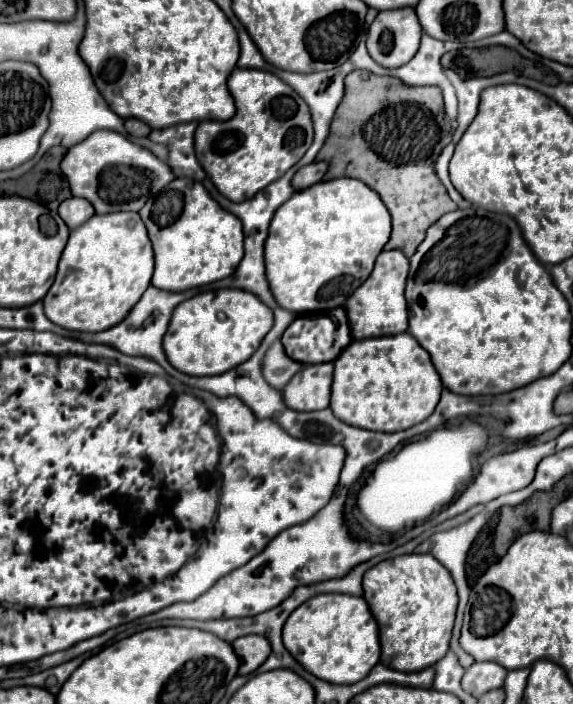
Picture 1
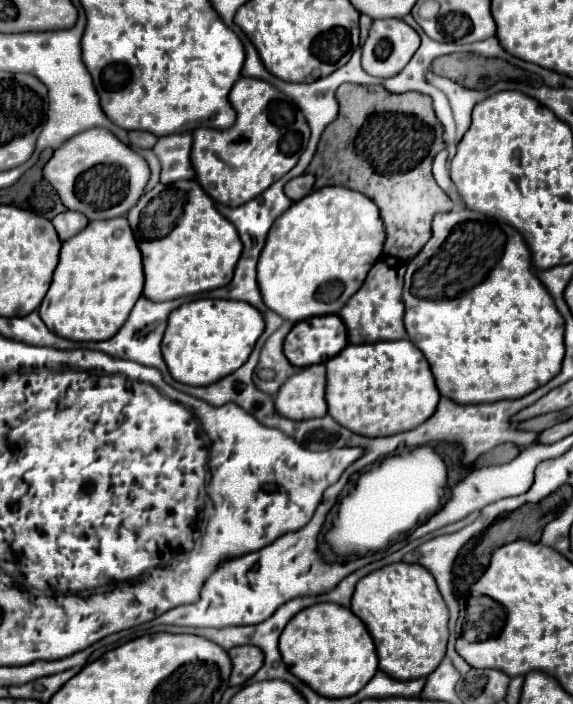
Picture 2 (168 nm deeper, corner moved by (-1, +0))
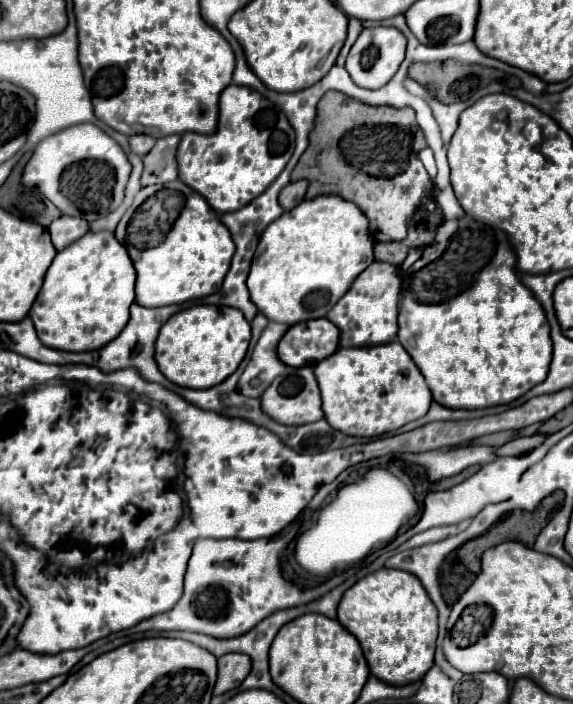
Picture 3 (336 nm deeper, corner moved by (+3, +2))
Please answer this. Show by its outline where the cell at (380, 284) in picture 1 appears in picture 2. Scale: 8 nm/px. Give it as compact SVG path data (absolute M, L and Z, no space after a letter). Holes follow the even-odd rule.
M380 258L372 272L368 272L368 280L364 280L360 292L348 300L348 304L338 312L348 328L348 340L352 344L362 342L382 342L382 340L400 340L406 336L404 328L404 302L402 302L402 289L407 265L396 258Z

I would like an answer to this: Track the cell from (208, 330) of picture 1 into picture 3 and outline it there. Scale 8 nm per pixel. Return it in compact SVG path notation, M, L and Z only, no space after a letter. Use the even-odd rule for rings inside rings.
M192 306L174 314L156 340L156 362L160 372L182 388L212 388L224 382L242 362L250 342L250 324L240 310L226 306Z

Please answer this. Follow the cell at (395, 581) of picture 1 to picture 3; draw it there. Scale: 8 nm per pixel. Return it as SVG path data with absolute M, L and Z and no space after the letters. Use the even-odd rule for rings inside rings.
M382 568L362 580L358 580L350 590L346 590L340 606L338 606L338 622L356 636L362 646L364 658L368 662L370 674L390 686L406 686L420 680L432 668L432 654L436 648L438 636L438 612L432 606L426 590L420 586L420 580L404 570Z

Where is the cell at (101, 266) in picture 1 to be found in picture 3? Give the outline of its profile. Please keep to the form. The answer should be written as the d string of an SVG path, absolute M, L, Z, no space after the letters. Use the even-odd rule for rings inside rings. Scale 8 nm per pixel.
M88 232L72 246L56 254L46 272L38 302L30 308L30 318L44 346L66 352L100 350L126 326L128 308L134 302L136 272L128 252L116 242L114 232Z

